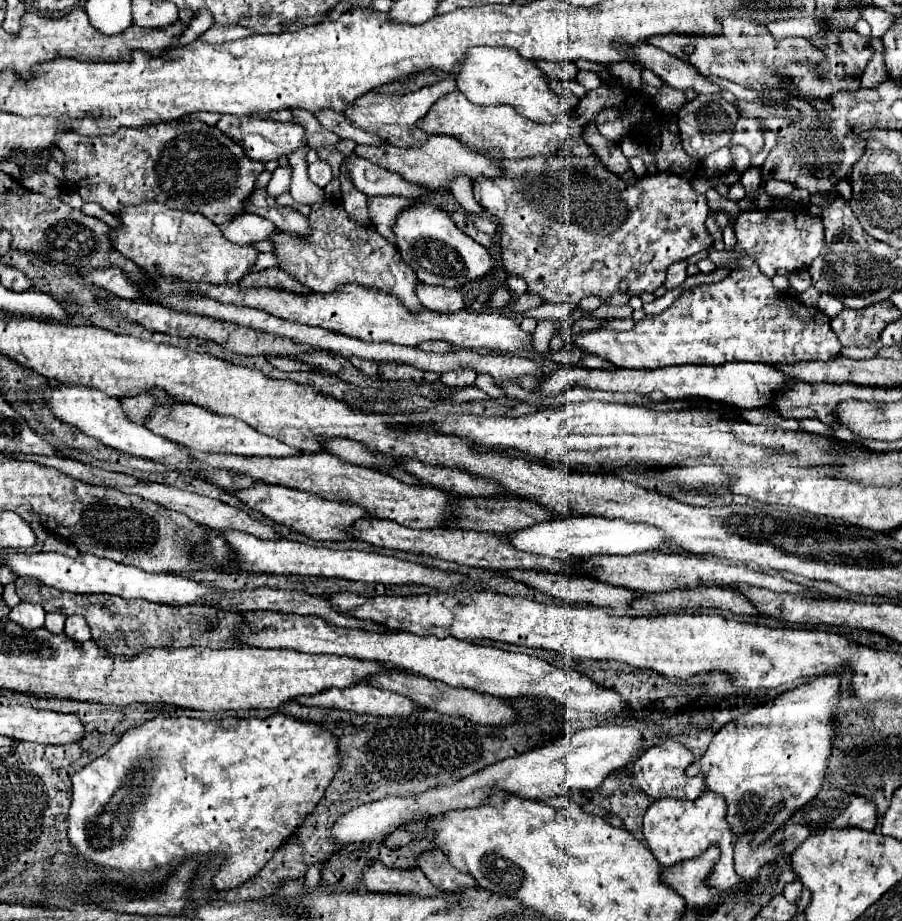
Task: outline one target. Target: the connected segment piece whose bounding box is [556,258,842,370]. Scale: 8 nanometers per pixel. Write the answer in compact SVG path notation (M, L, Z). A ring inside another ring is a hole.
M742 258L740 268L734 270L726 280L716 284L700 284L682 290L678 300L670 308L666 308L658 316L646 316L632 326L632 330L618 332L612 328L598 330L580 330L574 332L576 320L572 316L560 318L556 334L564 338L566 346L578 348L586 354L598 356L620 368L662 368L662 366L680 366L680 364L706 364L720 366L724 362L786 362L796 364L804 360L828 360L840 354L840 342L836 334L830 330L830 318L818 310L802 306L800 300L788 294L780 294L774 290L772 282L758 270L756 262L750 258Z

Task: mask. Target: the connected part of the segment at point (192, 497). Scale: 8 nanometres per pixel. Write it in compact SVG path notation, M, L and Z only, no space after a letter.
M138 484L138 486L132 486L132 488L124 488L122 492L126 494L136 494L144 500L150 500L158 506L164 506L168 510L174 510L174 512L180 512L180 514L186 514L192 522L196 524L202 524L202 526L208 526L208 528L214 528L214 530L240 530L240 532L246 532L246 534L252 534L256 538L280 538L278 532L262 522L256 522L252 520L246 512L234 508L234 506L228 506L224 502L218 502L218 500L212 500L212 498L206 498L206 496L200 496L200 494L192 494L192 492L186 492L186 490L178 490L174 486L164 486L164 484Z

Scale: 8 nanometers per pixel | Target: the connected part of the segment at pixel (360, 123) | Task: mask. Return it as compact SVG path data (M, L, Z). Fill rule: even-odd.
M444 76L442 80L438 80L432 86L424 86L416 92L400 92L402 86L400 82L388 84L386 88L382 88L380 92L372 92L366 96L360 96L356 102L352 102L352 106L348 106L348 110L344 110L344 116L358 128L362 128L364 132L376 134L378 138L384 138L384 142L392 144L392 146L422 146L428 140L428 134L422 130L416 130L416 122L420 118L424 118L424 114L428 114L430 106L446 96L448 92L456 90L456 82L452 76Z

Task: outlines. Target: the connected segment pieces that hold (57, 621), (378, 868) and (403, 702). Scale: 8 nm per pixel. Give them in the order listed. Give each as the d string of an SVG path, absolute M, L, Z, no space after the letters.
M48 612L44 626L48 626L50 632L60 634L60 632L64 632L64 620L66 620L64 614L60 614L60 612Z
M372 862L364 868L362 886L370 892L404 892L416 896L438 896L438 888L430 884L420 868L392 870L382 862Z
M364 682L352 684L348 688L328 688L314 696L294 698L304 706L322 706L350 710L356 714L374 714L374 716L408 716L414 712L416 704L404 696L398 696L388 690L368 686Z

